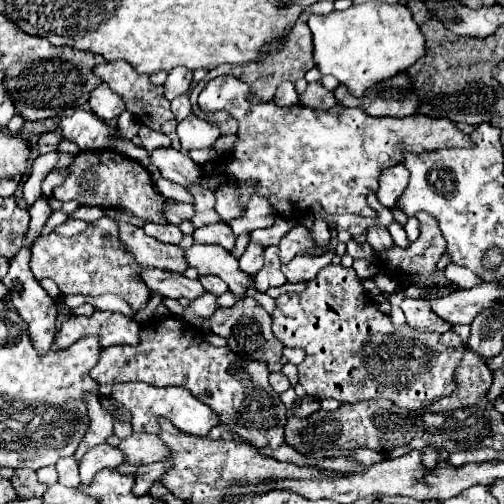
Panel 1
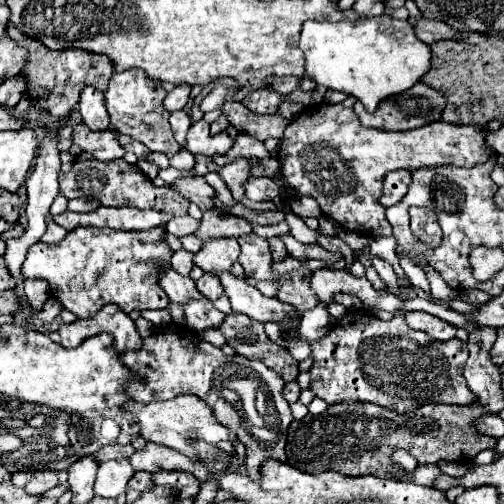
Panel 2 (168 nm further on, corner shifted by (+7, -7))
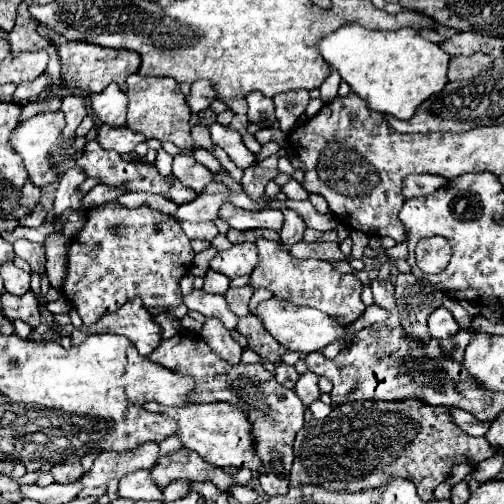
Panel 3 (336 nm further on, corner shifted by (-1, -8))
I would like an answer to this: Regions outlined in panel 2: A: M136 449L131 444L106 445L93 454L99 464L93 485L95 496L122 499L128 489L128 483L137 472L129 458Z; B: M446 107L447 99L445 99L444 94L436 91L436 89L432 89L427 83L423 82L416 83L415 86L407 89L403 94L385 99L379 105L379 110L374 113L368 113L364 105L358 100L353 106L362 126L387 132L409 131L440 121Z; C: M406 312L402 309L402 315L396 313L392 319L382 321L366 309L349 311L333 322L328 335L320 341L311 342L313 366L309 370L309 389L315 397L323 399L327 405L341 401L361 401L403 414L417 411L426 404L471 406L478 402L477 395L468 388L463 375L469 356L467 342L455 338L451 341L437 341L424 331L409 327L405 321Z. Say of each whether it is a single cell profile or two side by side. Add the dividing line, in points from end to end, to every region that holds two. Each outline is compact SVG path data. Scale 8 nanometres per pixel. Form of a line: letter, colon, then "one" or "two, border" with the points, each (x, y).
A: two, border (128, 459), (115, 458), (99, 464)
B: one
C: one

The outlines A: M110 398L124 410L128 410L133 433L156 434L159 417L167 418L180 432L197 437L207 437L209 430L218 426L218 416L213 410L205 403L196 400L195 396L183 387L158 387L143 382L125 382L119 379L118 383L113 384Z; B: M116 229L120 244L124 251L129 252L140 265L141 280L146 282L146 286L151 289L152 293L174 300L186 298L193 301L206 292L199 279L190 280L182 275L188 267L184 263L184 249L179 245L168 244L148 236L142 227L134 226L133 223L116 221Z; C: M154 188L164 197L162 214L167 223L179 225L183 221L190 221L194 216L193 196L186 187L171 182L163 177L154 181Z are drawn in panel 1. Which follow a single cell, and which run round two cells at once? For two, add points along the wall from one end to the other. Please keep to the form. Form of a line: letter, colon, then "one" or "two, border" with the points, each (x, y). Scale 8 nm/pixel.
A: one
B: two, border (140, 266), (167, 269), (181, 274)
C: two, border (164, 199), (172, 197), (178, 201), (192, 204)

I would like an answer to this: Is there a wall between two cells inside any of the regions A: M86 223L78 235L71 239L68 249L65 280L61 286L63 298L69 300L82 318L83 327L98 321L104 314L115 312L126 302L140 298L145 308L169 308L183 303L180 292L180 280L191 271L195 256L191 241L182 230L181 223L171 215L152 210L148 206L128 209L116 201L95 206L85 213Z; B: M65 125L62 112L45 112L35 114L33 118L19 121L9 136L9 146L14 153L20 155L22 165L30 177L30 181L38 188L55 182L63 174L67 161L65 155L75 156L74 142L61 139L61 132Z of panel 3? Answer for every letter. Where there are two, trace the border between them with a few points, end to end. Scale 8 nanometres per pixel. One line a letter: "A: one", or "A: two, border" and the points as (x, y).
A: one
B: one

